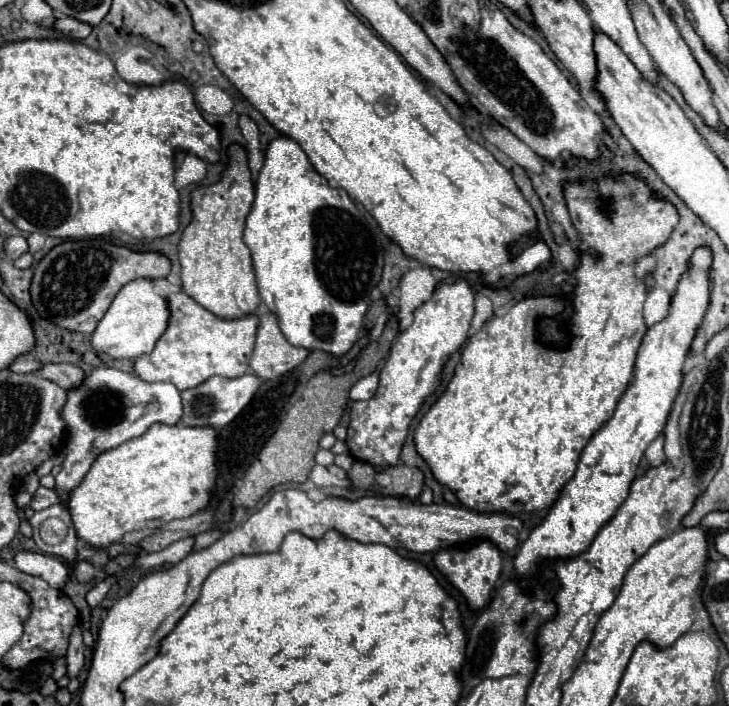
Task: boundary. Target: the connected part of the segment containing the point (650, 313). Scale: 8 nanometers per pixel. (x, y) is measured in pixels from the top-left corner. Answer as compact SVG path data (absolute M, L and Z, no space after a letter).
M654 288L648 292L648 298L644 302L644 322L648 326L660 322L670 306L670 294L664 288Z

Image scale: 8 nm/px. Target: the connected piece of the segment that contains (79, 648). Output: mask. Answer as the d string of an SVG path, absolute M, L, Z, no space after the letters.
M76 624L74 630L72 630L72 634L70 634L70 644L68 644L68 676L70 676L70 678L78 676L82 664L84 664L82 628Z

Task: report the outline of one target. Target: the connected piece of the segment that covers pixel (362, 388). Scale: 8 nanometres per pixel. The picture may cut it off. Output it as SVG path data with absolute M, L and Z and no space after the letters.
M378 372L360 378L350 390L350 400L368 400L376 394L376 390L378 390Z

